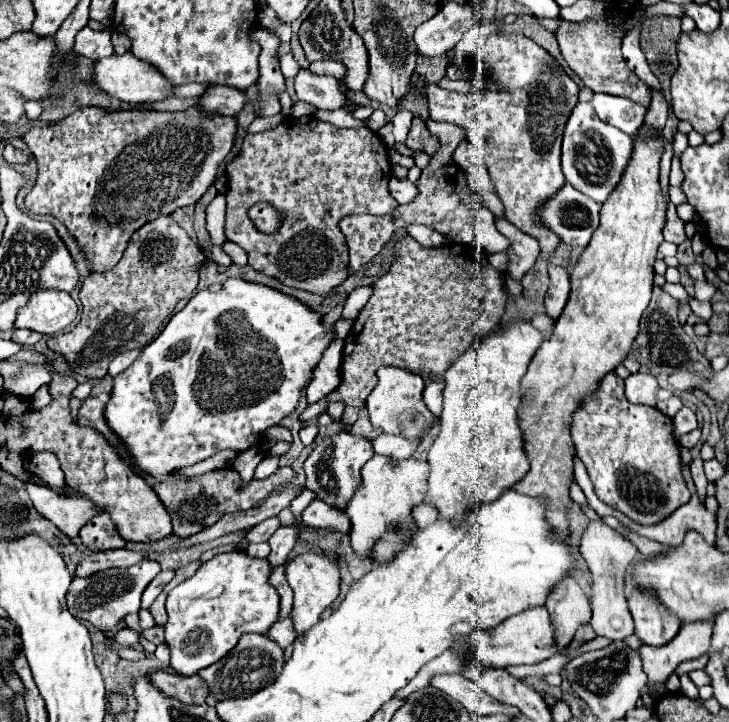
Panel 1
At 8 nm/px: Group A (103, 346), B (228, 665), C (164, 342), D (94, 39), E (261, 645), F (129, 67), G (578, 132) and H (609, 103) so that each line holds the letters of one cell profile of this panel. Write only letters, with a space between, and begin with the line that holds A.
A
B E
C
D
F
G
H

